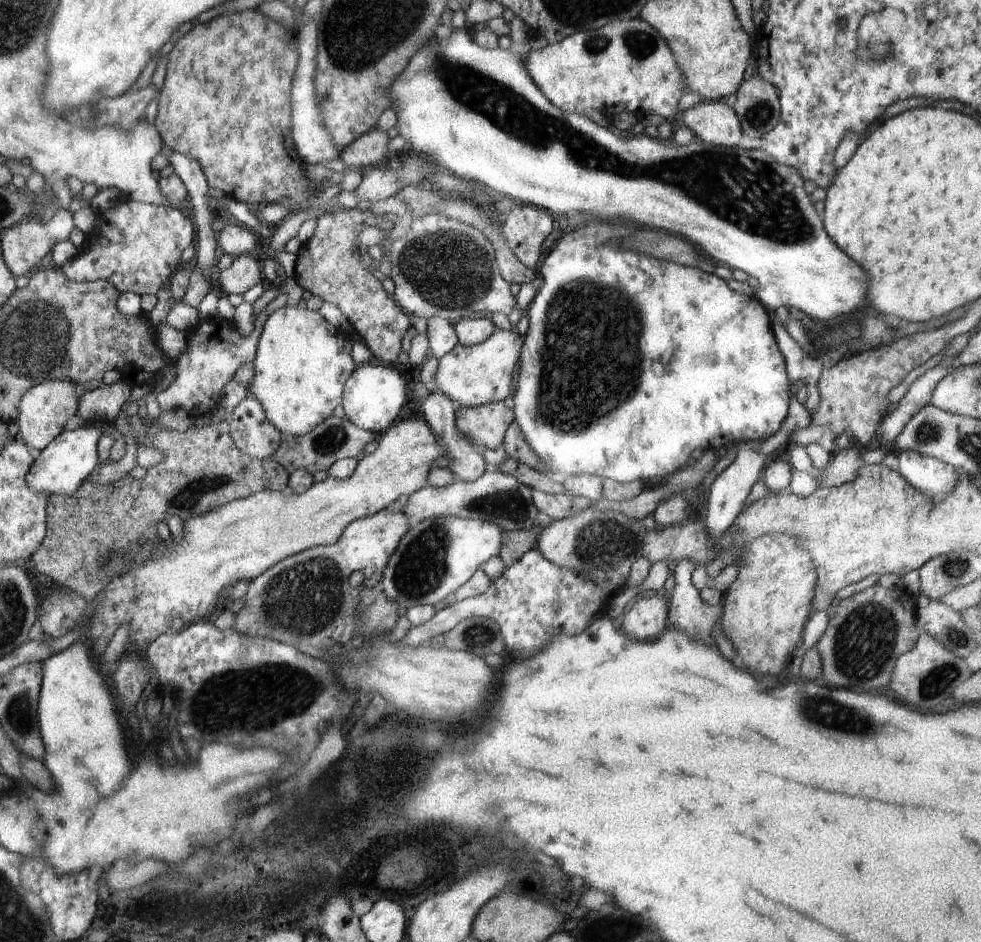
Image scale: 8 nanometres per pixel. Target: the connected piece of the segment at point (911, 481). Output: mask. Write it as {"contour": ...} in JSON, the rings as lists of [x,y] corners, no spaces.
{"contour":[[[915,451],[897,452],[897,472],[906,483],[932,503],[940,503],[956,489],[961,472],[943,461],[918,455]]]}

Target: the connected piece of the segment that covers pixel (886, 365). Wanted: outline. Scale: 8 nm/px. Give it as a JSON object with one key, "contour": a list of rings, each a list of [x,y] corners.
{"contour":[[[942,327],[935,331],[913,334],[872,351],[841,359],[836,366],[824,367],[818,384],[820,405],[810,427],[829,426],[838,437],[846,428],[854,433],[855,444],[869,450],[877,440],[880,422],[893,407],[886,405],[887,394],[900,385],[909,372],[924,365],[942,352]]]}

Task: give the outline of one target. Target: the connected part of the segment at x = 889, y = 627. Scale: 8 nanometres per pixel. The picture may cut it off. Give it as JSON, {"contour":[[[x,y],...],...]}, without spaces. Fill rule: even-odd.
{"contour":[[[879,583],[842,600],[836,616],[815,648],[821,657],[822,678],[827,688],[850,688],[876,692],[890,684],[896,660],[917,644],[920,631],[915,622],[915,599],[902,586],[884,588]]]}

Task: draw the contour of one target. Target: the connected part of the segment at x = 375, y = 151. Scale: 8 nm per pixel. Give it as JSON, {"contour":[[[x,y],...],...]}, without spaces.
{"contour":[[[375,129],[354,140],[347,148],[344,148],[339,158],[342,159],[346,169],[353,166],[363,169],[370,164],[384,165],[392,157],[388,150],[388,142],[392,132],[384,132]]]}

